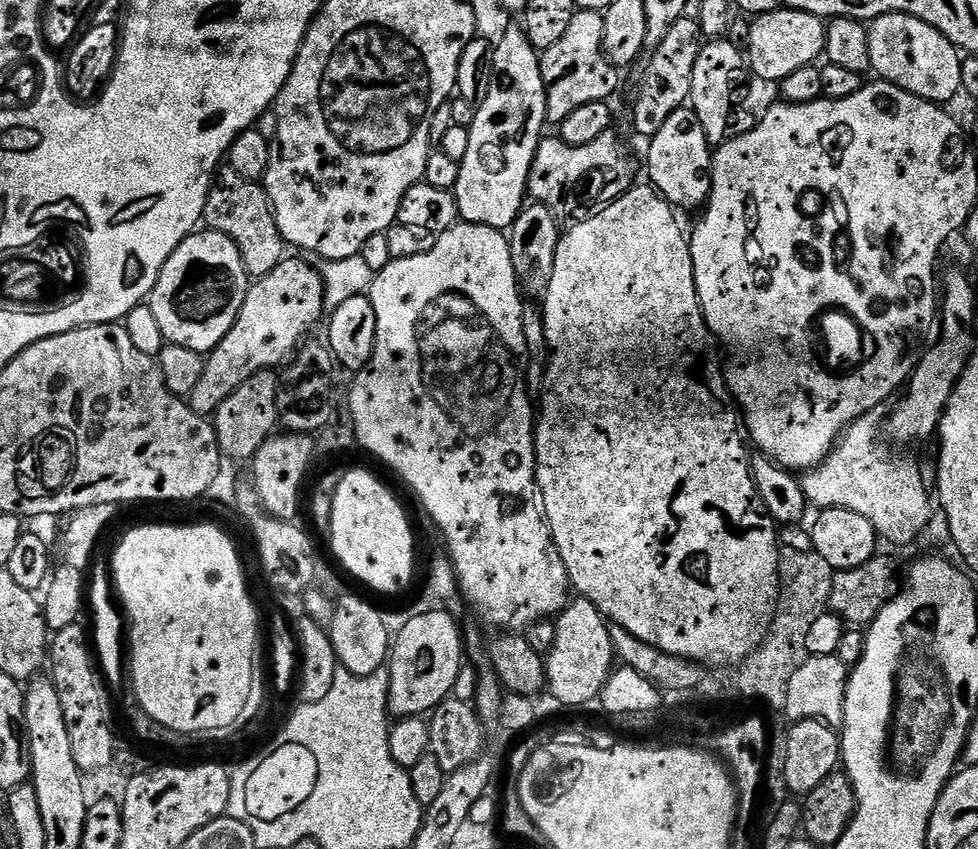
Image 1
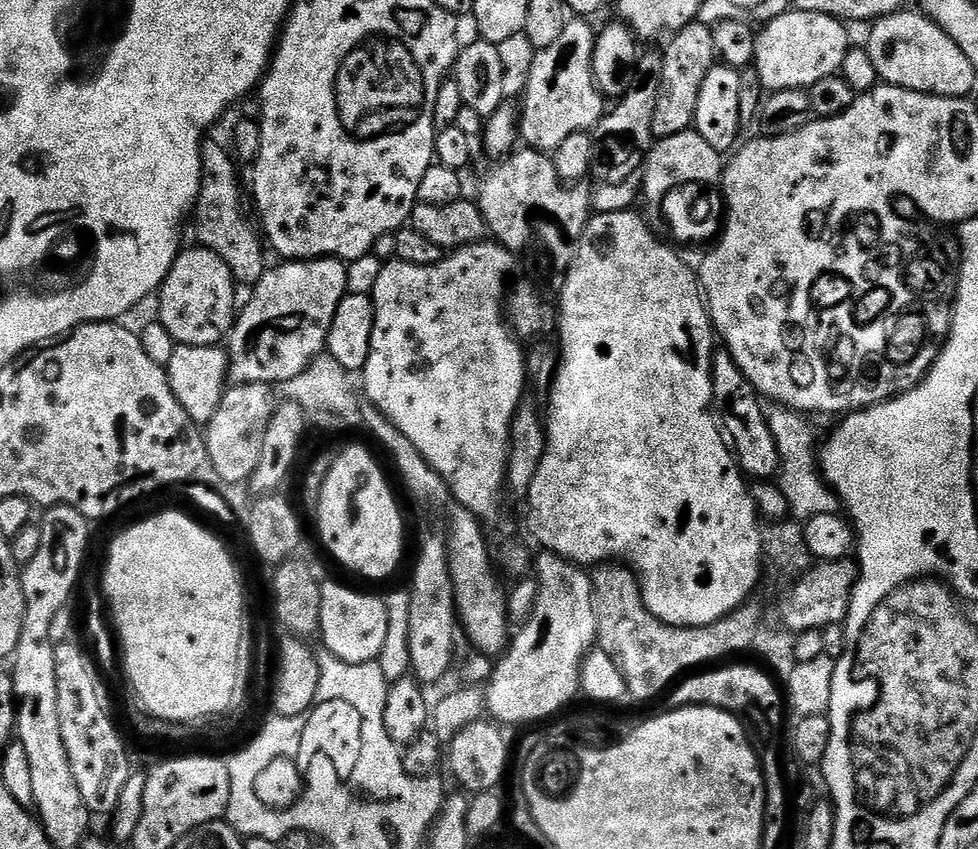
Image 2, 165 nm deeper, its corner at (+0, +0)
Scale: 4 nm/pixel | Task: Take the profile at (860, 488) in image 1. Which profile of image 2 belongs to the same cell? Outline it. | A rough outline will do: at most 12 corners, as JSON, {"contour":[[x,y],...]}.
{"contour":[[768,412],[778,481],[797,521],[837,514],[801,413]]}

